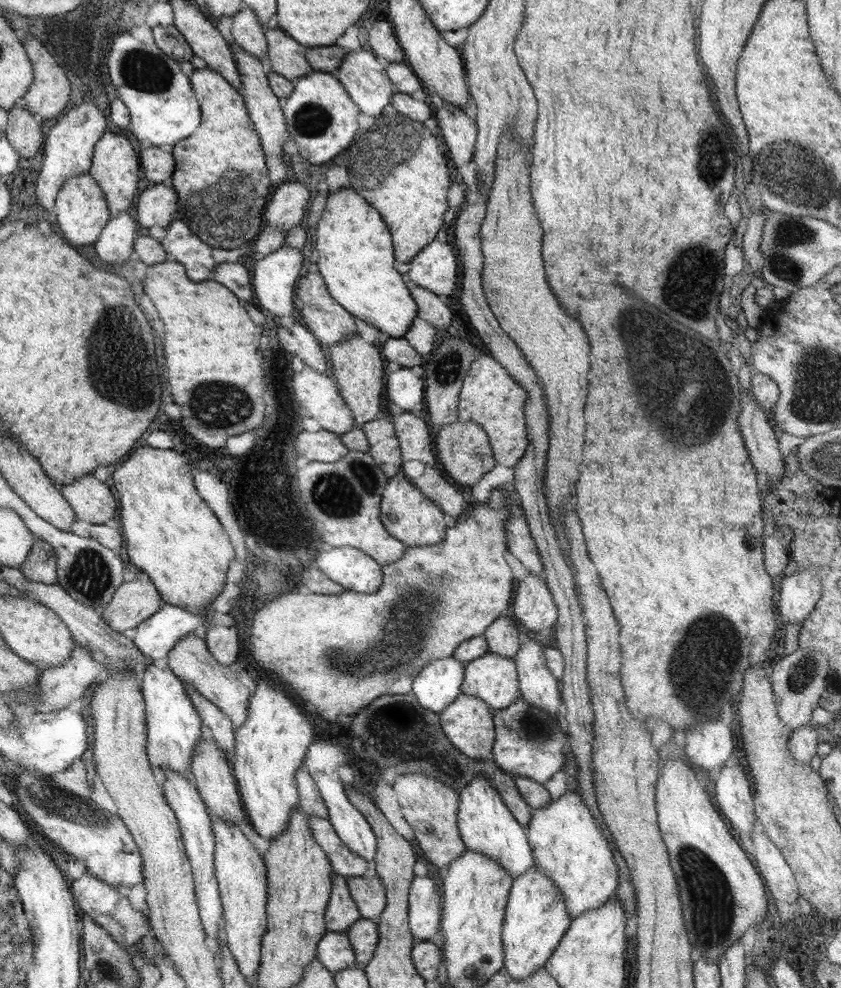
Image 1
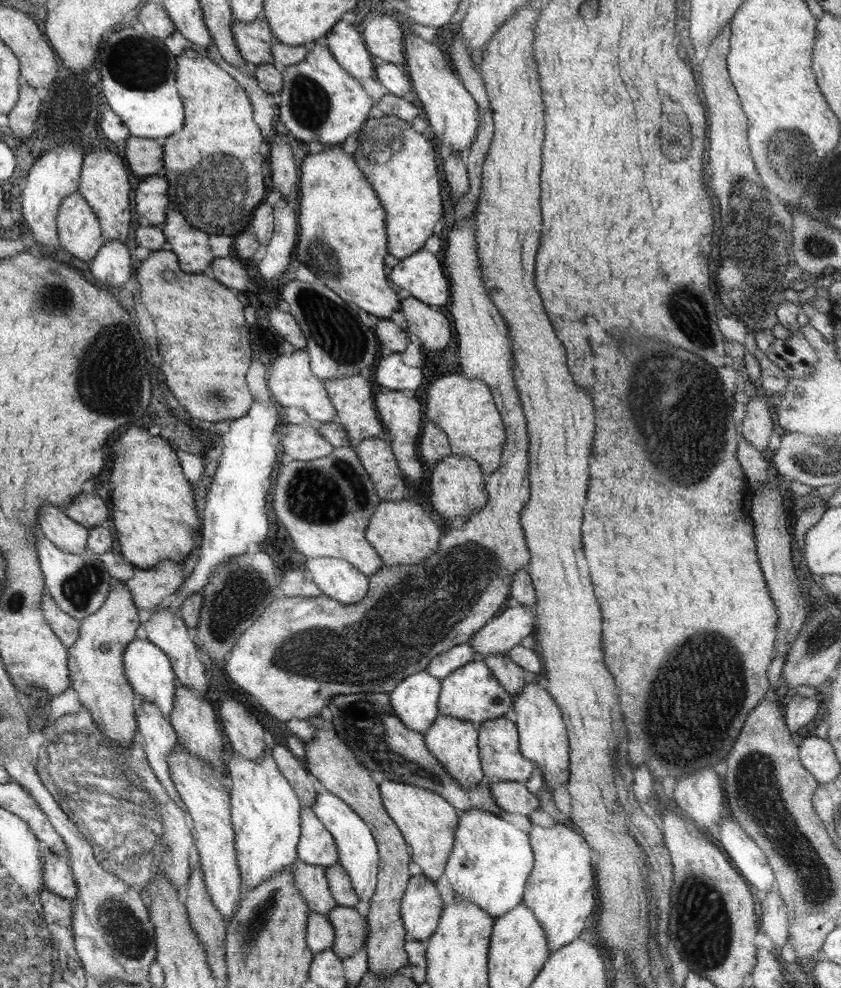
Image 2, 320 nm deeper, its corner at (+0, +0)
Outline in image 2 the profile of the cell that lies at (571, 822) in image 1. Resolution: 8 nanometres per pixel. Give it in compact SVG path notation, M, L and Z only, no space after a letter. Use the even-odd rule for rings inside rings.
M568 822L543 828L532 824L529 833L534 853L534 866L526 881L523 903L542 925L552 952L570 944L586 932L586 919L594 918L598 912L595 868L592 865L589 845Z

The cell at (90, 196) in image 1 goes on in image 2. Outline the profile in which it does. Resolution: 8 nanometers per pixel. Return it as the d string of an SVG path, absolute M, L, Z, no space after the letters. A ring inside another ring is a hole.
M79 192L61 202L57 229L62 253L86 262L96 257L106 243L96 211Z

